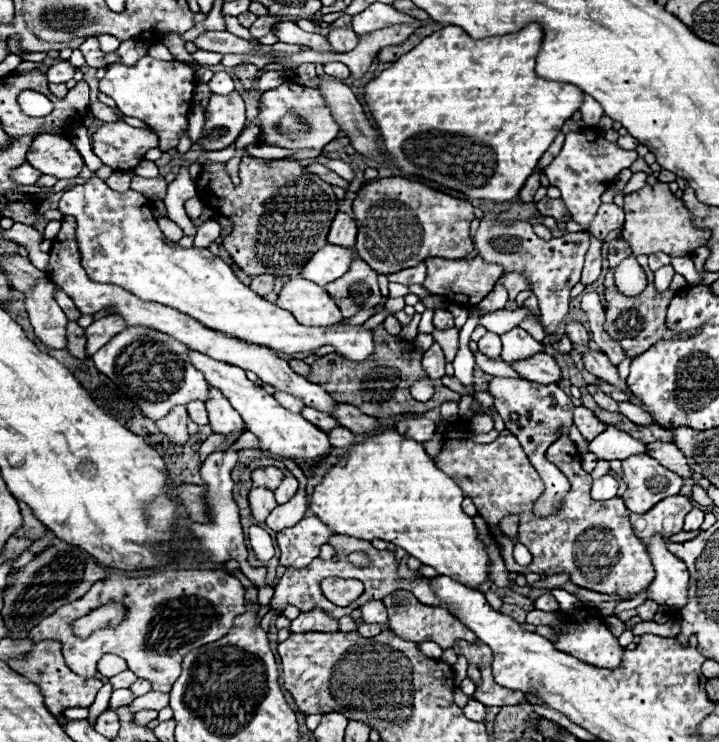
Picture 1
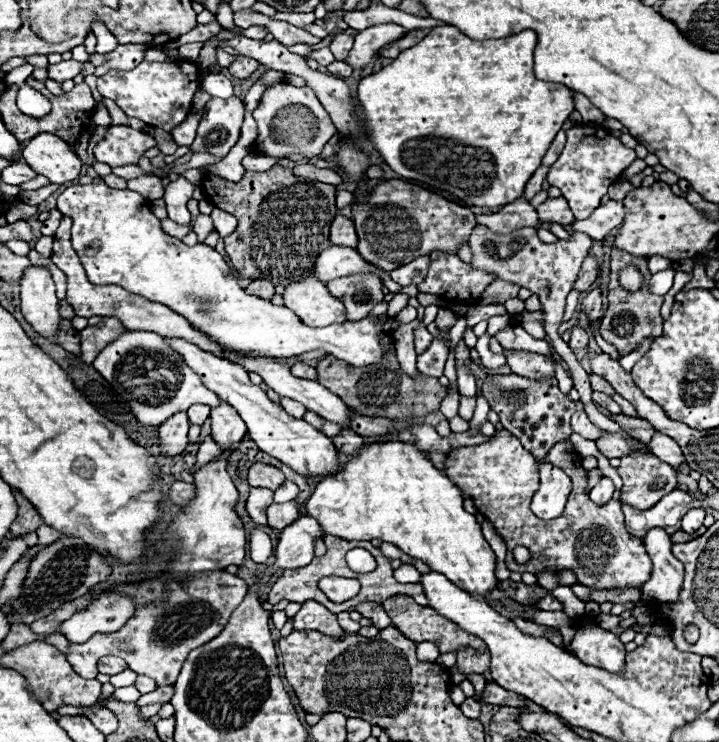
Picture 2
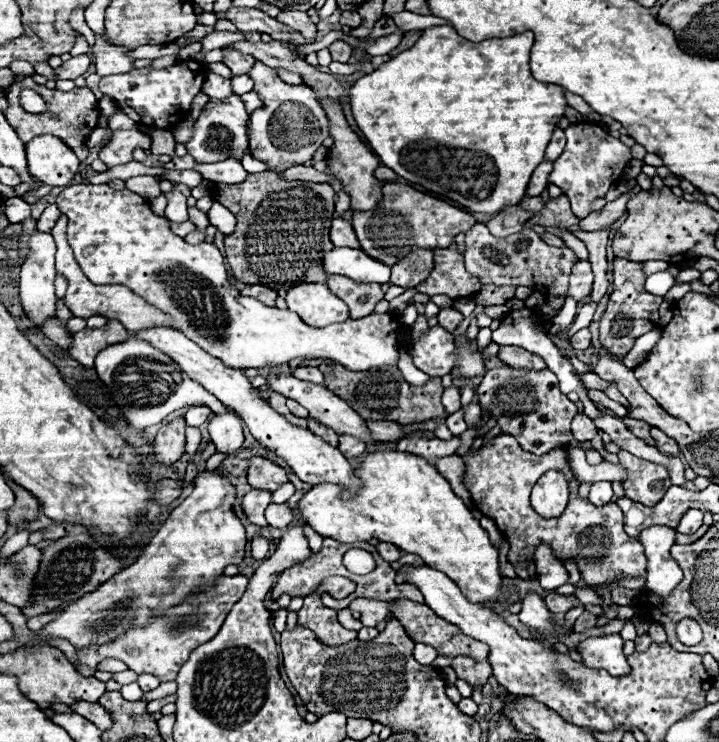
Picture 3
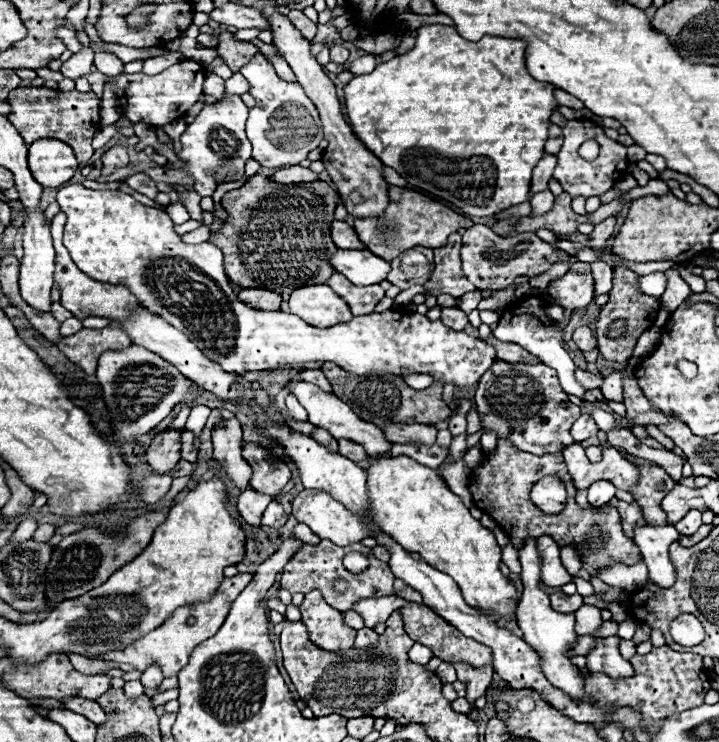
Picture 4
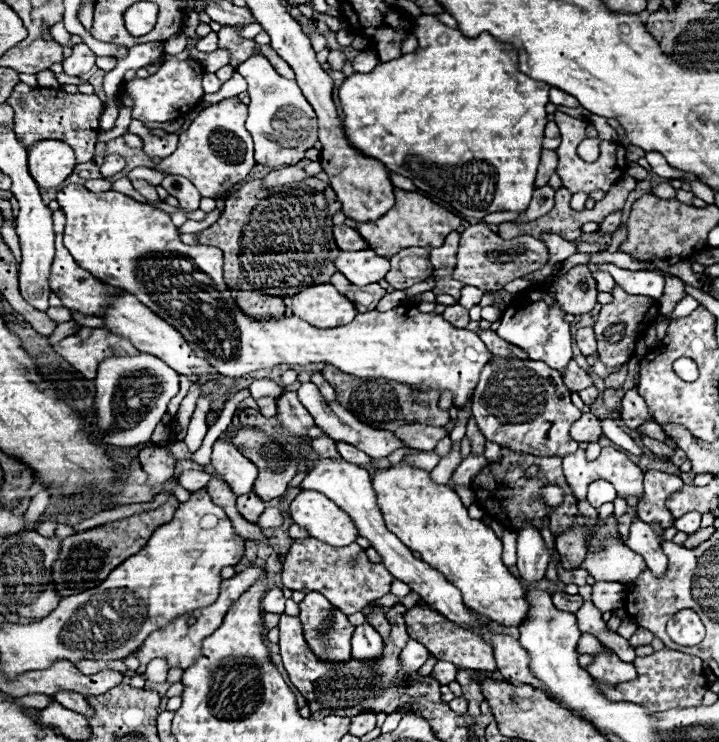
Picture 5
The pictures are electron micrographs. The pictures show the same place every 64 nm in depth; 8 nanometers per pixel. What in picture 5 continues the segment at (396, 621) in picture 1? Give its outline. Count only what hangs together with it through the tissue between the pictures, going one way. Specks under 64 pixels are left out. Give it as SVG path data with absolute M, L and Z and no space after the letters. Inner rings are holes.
M414 606L410 610L406 610L404 614L406 618L406 630L410 634L412 640L418 640L420 644L424 644L430 654L438 660L446 660L456 664L458 668L472 668L472 670L496 670L494 664L494 650L490 644L486 644L480 636L474 636L472 632L456 626L454 622L446 620L444 616L440 616L438 612L430 610L428 606Z

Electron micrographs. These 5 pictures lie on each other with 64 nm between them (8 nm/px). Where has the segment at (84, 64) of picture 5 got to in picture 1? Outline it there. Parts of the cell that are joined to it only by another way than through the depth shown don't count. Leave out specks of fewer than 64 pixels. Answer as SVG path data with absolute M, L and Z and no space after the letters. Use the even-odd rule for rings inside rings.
M60 62L60 64L50 66L50 70L46 72L46 78L50 84L64 84L74 76L74 70L76 68L70 62Z

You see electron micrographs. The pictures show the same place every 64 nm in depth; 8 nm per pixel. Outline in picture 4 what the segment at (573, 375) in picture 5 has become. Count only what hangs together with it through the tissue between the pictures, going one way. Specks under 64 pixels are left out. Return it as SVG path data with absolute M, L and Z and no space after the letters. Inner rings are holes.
M576 370L576 380L586 388L600 388L602 386L602 376L596 376L596 374L590 374L590 372L584 372L584 370Z

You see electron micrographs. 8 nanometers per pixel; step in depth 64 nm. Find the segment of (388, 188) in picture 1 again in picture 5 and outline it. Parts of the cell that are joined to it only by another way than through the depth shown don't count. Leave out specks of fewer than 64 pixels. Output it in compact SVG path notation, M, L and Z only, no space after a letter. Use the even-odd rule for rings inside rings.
M396 188L394 194L396 194L396 204L394 208L390 208L390 212L386 212L386 216L382 216L376 222L358 222L356 226L360 236L370 244L370 248L374 248L374 252L378 252L378 256L390 258L410 246L422 246L428 250L438 248L444 244L450 232L458 230L460 226L466 226L466 220L458 218L456 214L434 204L432 200L428 200L418 192L406 192Z

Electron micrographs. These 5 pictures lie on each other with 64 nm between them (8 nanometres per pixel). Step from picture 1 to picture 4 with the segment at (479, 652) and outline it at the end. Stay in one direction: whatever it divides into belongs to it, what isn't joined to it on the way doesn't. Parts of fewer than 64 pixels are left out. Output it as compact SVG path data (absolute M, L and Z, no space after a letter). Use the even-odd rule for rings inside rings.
M454 662L454 668L458 672L458 680L466 684L466 698L470 700L470 704L474 704L474 700L478 696L484 696L486 688L490 686L492 680L492 666L486 668L472 668L470 664L462 664L462 662Z

